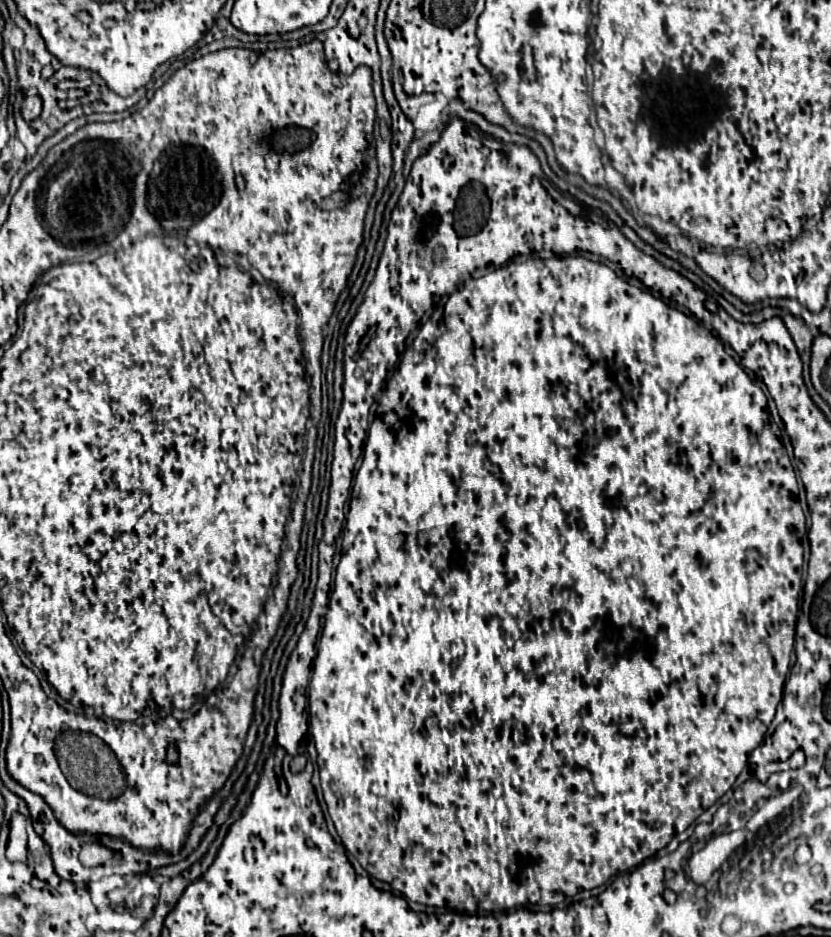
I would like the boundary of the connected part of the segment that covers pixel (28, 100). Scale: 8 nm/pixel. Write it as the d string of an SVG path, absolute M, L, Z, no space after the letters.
M26 96L24 104L22 104L22 116L24 120L34 120L38 118L42 112L42 100L40 96Z

